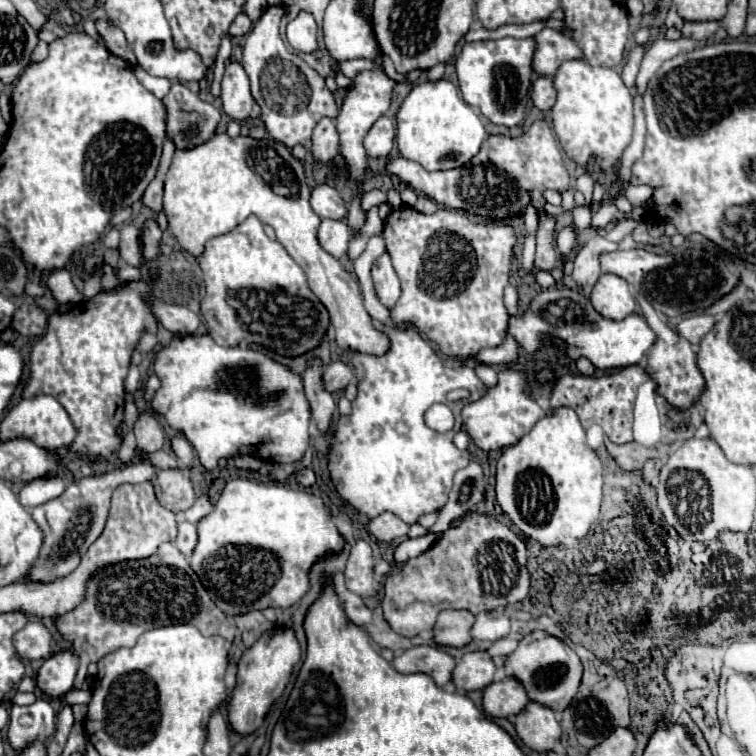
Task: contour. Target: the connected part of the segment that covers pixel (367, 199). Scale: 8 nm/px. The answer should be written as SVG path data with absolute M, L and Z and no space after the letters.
M371 190L371 192L367 192L365 196L363 196L363 200L361 200L361 208L363 208L363 212L369 212L373 206L377 206L377 204L381 204L381 202L385 202L387 198L385 198L385 192L381 192L381 190Z

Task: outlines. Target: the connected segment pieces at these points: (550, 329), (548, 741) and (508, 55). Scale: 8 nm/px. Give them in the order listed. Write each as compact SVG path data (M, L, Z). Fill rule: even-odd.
M547 288L539 292L521 316L511 316L509 336L513 336L517 344L531 354L541 350L547 338L559 338L565 342L565 354L569 358L573 360L587 358L599 370L639 364L643 354L655 342L655 332L647 326L643 316L631 314L619 322L603 318L591 306L589 298L585 298L581 292L571 288L565 288L565 290ZM555 322L561 322L561 324L555 324Z
M529 702L515 720L519 738L533 750L545 752L561 738L561 726L555 720L555 712L539 702Z
M501 38L463 44L461 52L457 54L455 68L465 102L473 108L479 108L481 114L493 124L509 128L519 126L525 116L525 106L529 100L529 88L533 80L533 52L535 42L531 38Z

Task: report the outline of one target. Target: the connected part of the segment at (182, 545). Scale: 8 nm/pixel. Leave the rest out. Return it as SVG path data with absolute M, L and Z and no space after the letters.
M179 520L179 534L173 544L185 554L185 558L191 558L195 546L197 546L197 526L191 522Z

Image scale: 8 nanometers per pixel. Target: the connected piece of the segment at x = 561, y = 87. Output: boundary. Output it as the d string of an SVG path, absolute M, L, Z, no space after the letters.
M567 60L559 66L557 74L553 76L553 86L557 90L557 102L551 108L551 120L555 134L567 152L569 158L573 158L577 164L587 168L589 156L595 156L597 168L595 170L609 170L623 154L623 150L631 142L631 130L633 130L633 98L629 94L629 88L621 82L621 76L613 68L603 66L591 66L585 60Z

